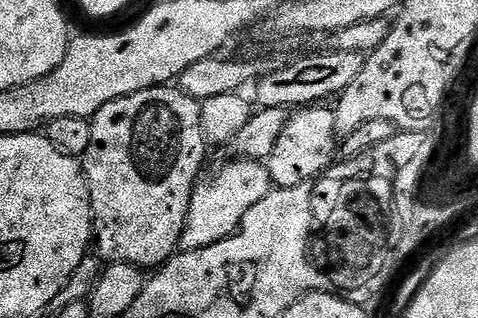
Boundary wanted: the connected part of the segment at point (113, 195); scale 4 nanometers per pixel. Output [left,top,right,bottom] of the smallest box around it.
[82,85,206,269]

